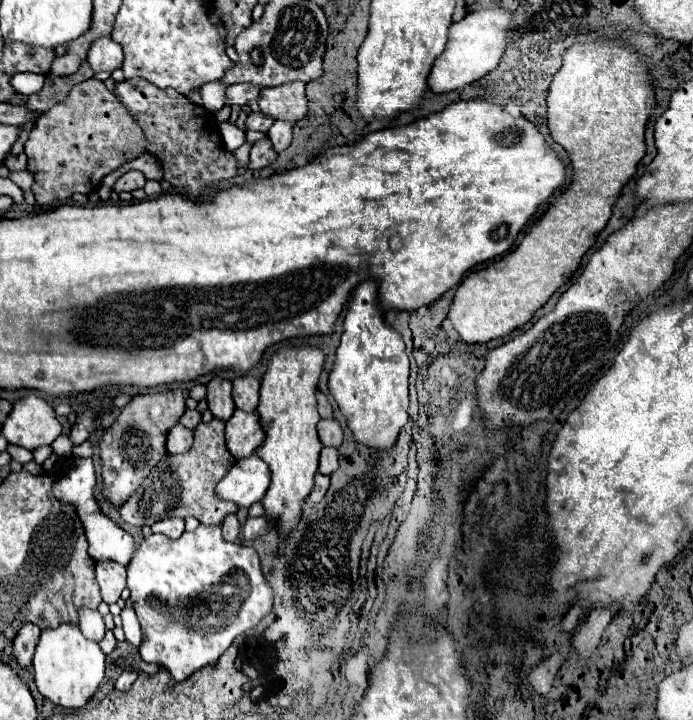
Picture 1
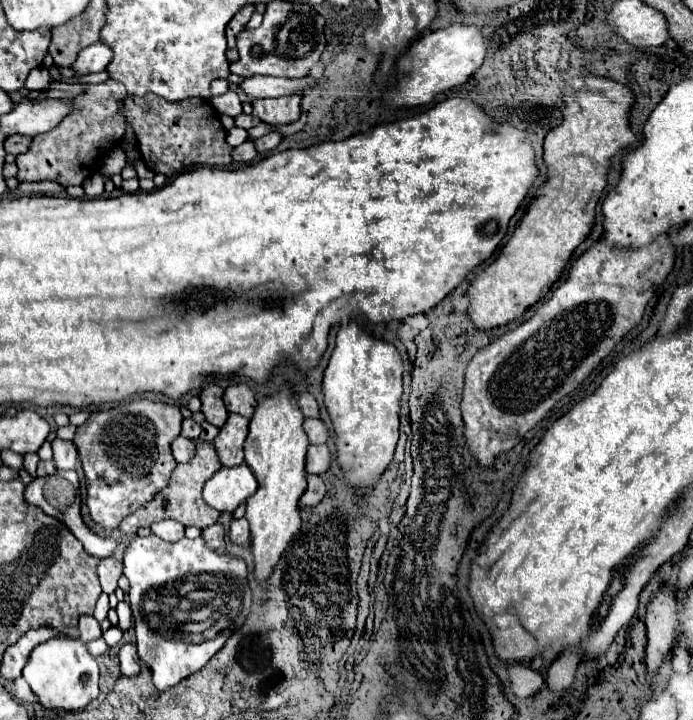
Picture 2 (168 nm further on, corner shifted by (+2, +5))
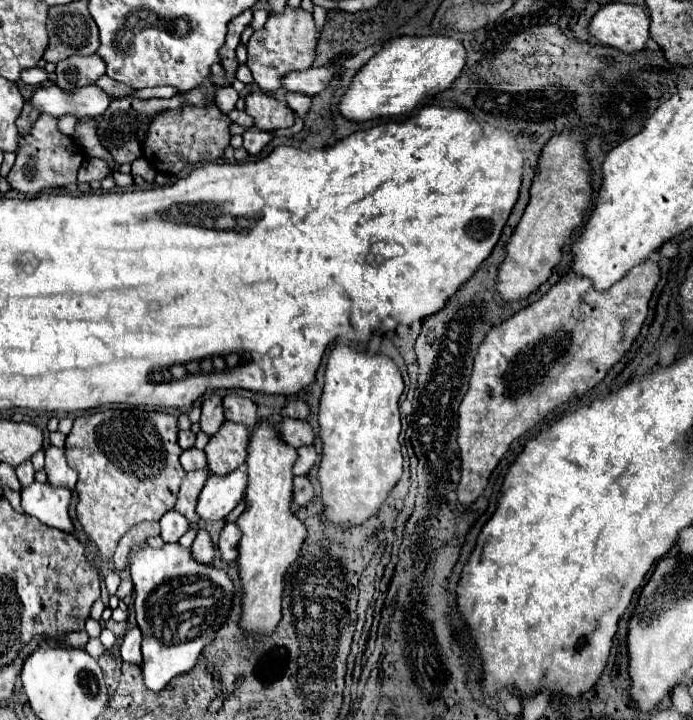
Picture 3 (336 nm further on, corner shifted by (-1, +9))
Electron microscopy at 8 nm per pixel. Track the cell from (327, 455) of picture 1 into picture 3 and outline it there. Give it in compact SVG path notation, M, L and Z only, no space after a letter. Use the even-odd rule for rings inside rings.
M313 445L299 447L297 449L297 461L293 465L293 475L307 475L315 461L317 461L317 453L315 453Z

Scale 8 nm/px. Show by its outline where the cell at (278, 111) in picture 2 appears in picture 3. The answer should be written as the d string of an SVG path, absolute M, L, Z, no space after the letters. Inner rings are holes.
M251 93L245 99L245 113L255 119L255 127L259 131L275 131L283 127L291 127L295 123L293 111L283 105L281 101L265 95L265 93Z

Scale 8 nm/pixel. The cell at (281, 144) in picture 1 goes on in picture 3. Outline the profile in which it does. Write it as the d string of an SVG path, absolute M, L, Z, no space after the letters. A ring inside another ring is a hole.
M247 129L243 135L243 147L247 149L249 155L259 155L261 149L271 141L271 133L265 131L255 131L255 129Z

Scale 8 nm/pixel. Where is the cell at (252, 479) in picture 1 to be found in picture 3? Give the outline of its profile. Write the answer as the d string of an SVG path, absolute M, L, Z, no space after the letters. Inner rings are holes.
M237 469L229 475L209 475L197 499L197 515L203 521L225 519L241 501L247 487L247 473Z

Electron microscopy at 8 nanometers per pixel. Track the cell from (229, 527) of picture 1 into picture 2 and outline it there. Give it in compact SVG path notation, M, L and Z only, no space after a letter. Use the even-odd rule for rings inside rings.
M214 523L212 527L204 529L202 535L204 535L208 547L212 547L212 549L216 549L216 551L222 551L222 549L224 549L224 537L226 537L226 531L224 531L224 527L222 527L220 523Z

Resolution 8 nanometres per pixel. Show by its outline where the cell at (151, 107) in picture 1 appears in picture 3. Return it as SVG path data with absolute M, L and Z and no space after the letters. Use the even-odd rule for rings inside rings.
M215 103L207 107L181 107L179 111L165 111L165 115L157 115L149 127L143 157L147 163L165 175L177 175L187 165L195 163L215 163L223 157L223 149L229 145L229 125L231 119L217 109Z

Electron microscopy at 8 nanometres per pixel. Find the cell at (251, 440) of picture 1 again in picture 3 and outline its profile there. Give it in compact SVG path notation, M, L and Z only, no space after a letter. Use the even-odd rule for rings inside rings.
M223 423L221 429L205 445L211 473L227 475L245 465L249 431L241 423Z

